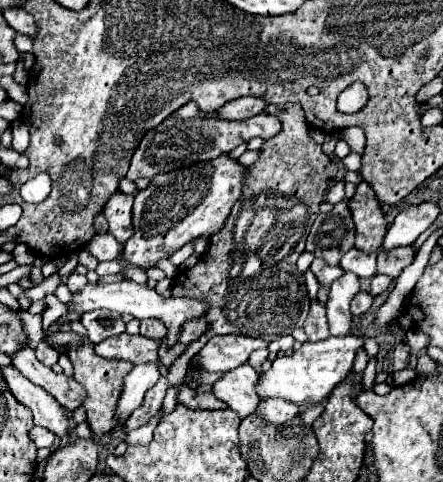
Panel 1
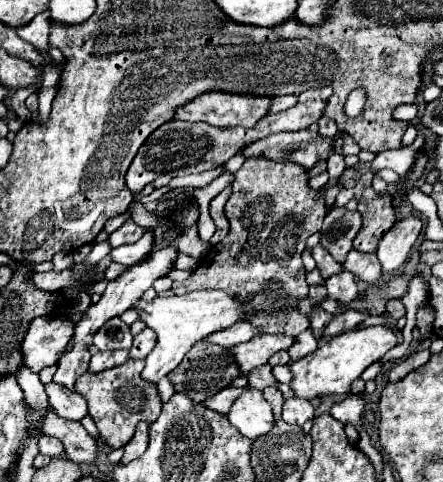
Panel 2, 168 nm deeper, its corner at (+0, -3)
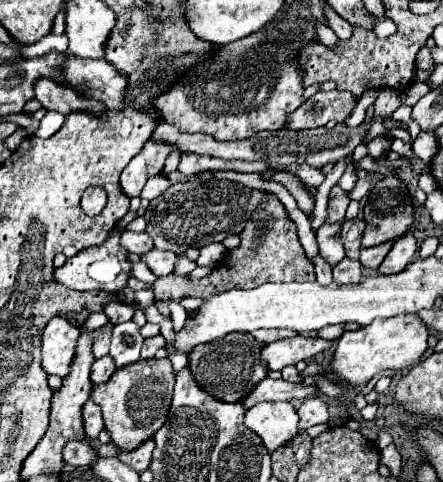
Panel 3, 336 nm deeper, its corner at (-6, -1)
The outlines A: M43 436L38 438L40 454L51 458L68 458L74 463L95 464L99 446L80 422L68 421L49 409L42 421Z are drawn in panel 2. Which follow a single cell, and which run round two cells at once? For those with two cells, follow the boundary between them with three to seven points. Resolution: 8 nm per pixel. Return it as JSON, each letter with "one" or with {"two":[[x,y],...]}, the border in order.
{"A":{"two":[[44,434],[54,436],[62,444],[65,456]]}}

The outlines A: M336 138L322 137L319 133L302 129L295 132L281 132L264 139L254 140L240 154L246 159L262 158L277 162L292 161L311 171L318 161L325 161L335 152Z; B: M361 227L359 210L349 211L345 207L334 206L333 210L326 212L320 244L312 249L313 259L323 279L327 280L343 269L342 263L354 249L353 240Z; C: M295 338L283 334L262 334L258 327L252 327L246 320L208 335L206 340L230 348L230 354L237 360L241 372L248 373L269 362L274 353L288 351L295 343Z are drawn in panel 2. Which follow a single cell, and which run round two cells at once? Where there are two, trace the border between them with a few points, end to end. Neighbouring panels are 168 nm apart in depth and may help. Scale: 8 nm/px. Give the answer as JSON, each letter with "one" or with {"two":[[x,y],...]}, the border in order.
{"A":"one","B":{"two":[[320,243],[330,254],[341,264]]},"C":{"two":[[262,334],[245,342],[229,347]]}}

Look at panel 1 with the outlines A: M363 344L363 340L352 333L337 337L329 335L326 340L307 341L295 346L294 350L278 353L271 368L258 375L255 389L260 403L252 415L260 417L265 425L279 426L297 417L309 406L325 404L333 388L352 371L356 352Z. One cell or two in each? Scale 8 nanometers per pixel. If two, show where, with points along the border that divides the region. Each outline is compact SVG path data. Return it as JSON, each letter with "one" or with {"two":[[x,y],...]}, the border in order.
{"A":{"two":[[260,401],[267,398],[280,397],[294,403],[300,411]]}}

